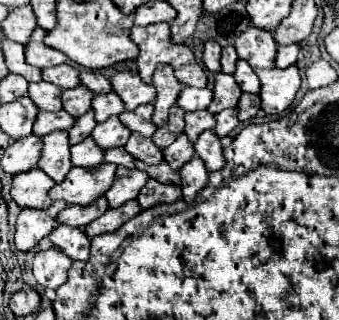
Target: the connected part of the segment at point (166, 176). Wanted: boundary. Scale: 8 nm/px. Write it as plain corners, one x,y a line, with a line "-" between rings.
136,161
134,165
136,165
136,169
146,171
150,177
158,179
160,183
170,183
170,185
180,185
182,183
180,173
174,171
174,169
170,169
170,165
166,161
164,163
158,163
158,165
146,165
142,161

